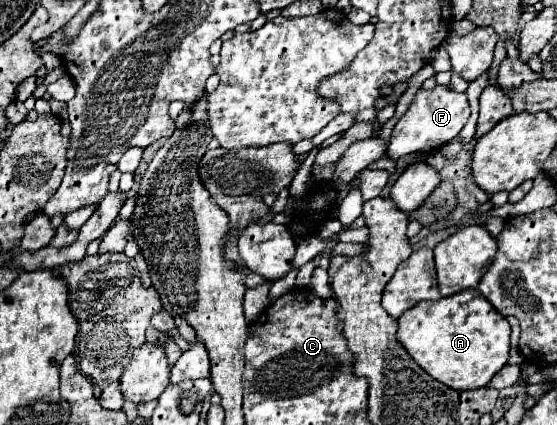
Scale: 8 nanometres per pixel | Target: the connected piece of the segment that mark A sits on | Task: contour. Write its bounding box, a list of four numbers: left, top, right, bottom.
[396,288,510,390]

